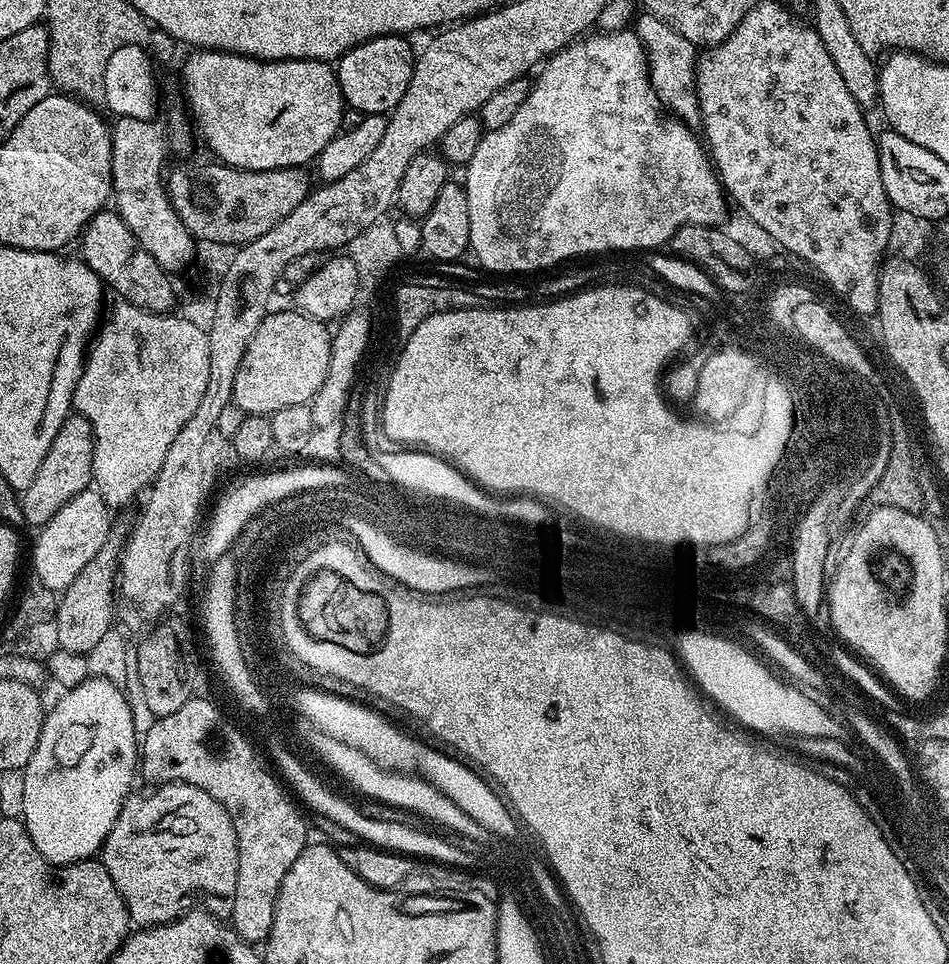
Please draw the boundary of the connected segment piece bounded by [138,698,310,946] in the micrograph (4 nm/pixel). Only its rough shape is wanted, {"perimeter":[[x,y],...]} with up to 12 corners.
{"perimeter":[[198,698],[143,733],[138,772],[198,786],[238,838],[230,926],[267,941],[310,840],[255,746]]}

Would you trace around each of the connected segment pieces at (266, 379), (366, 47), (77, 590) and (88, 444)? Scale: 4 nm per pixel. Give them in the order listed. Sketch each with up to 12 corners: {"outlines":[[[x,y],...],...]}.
{"outlines":[[[269,311],[234,378],[249,416],[309,403],[333,333]],[[403,35],[354,46],[335,65],[347,107],[388,114],[410,86]],[[119,543],[61,591],[57,647],[87,655],[113,627]],[[60,424],[22,493],[25,525],[45,525],[90,488],[94,434]]]}

